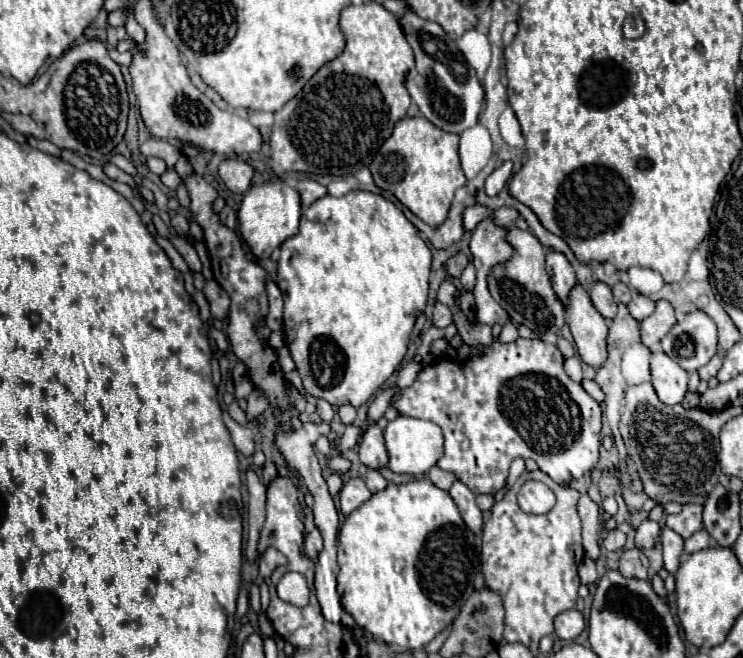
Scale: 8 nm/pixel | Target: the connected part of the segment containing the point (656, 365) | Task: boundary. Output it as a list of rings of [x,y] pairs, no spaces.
[[[665,352],[651,354],[651,374],[653,374],[653,388],[659,400],[667,406],[681,404],[687,394],[687,380],[689,374],[677,366]]]

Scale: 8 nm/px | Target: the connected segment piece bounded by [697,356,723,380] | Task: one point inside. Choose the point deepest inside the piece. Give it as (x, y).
(712, 367)

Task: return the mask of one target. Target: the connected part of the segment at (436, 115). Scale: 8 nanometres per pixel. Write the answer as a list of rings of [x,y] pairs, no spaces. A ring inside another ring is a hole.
[[[407,12],[401,18],[401,26],[409,46],[415,52],[415,68],[407,76],[407,90],[411,94],[411,100],[419,106],[427,120],[445,132],[461,134],[463,130],[475,126],[485,92],[475,76],[475,70],[465,62],[465,58],[461,58],[455,42],[443,32],[437,22],[423,20],[413,12]]]

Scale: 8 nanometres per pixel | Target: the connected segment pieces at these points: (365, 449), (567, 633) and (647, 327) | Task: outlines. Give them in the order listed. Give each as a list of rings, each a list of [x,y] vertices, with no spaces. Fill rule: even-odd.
[[[367,422],[359,440],[359,458],[367,468],[387,466],[387,450],[383,430],[377,422]]]
[[[567,610],[555,618],[555,634],[561,640],[575,640],[585,628],[585,618],[579,610]]]
[[[659,300],[655,306],[655,312],[641,320],[641,342],[649,348],[657,344],[675,324],[673,306],[667,300]]]

